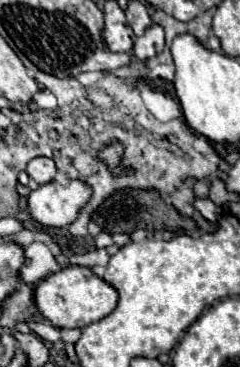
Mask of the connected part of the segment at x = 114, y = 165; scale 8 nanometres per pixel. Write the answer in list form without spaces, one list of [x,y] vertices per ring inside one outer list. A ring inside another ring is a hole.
[[[110,144],[100,152],[100,160],[104,160],[114,170],[114,174],[124,174],[126,172],[126,170],[120,168],[120,156],[122,156],[122,146],[120,144]]]

